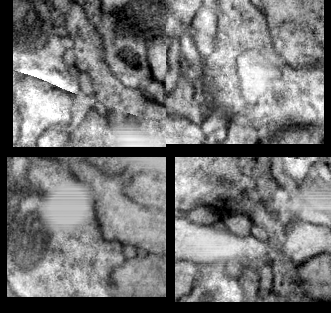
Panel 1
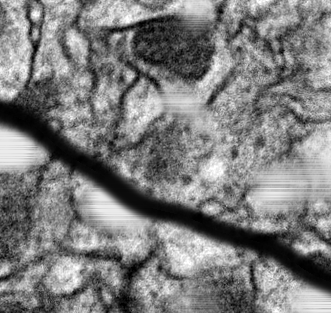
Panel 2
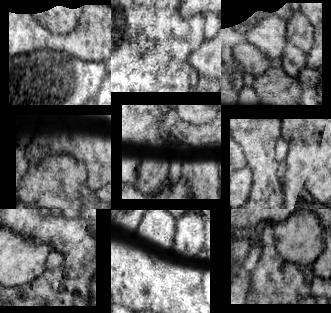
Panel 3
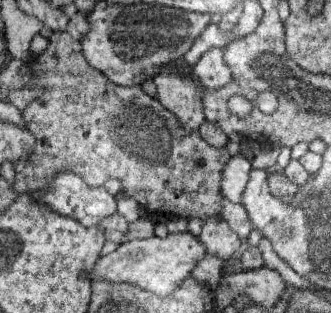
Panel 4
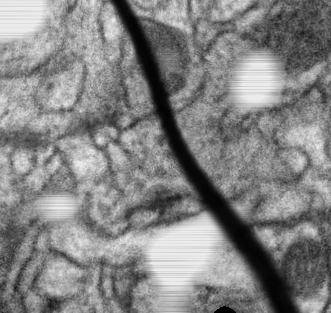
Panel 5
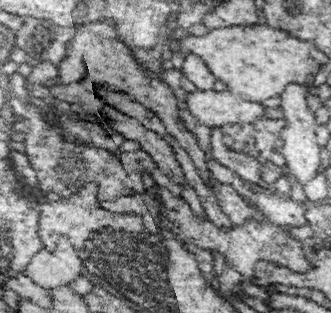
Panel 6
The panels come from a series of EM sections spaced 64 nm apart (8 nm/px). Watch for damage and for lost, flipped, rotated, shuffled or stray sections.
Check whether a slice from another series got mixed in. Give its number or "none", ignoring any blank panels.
6

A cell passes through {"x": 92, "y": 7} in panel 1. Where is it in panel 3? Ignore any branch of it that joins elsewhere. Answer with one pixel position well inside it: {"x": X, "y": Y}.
{"x": 293, "y": 60}

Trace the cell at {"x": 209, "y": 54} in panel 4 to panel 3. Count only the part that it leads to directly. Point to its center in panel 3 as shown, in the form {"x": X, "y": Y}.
{"x": 189, "y": 229}

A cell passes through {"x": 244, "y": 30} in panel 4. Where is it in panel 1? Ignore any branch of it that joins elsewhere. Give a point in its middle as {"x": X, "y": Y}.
{"x": 203, "y": 29}

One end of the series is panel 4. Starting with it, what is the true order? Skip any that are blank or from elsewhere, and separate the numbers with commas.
4, 2, 3, 5, 1

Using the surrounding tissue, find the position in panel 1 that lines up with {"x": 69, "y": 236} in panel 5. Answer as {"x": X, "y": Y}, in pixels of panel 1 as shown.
{"x": 305, "y": 239}

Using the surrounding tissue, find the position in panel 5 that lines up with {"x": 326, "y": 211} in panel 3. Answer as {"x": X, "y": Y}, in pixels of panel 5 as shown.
{"x": 40, "y": 258}

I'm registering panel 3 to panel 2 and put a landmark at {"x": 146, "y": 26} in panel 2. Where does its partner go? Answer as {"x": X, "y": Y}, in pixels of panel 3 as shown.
{"x": 65, "y": 58}

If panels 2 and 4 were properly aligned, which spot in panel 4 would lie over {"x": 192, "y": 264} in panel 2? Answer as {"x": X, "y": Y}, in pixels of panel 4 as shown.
{"x": 149, "y": 286}

